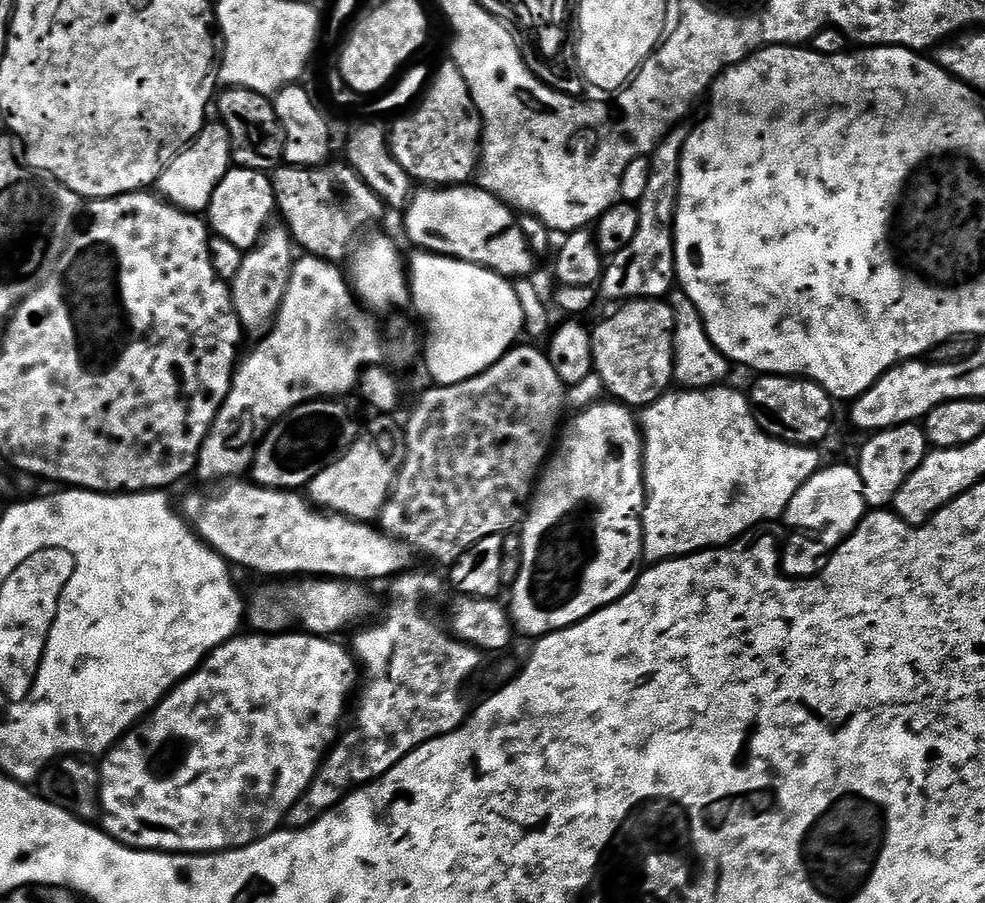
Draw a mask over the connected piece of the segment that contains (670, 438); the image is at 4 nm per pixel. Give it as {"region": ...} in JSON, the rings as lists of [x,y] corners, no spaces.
{"region":[[[713,386],[711,388],[693,388],[691,390],[669,390],[660,396],[652,404],[649,404],[647,408],[643,409],[639,413],[638,423],[640,425],[640,435],[644,441],[644,510],[642,513],[642,519],[644,522],[644,555],[649,561],[659,562],[661,560],[670,560],[678,556],[689,556],[691,552],[703,552],[706,548],[718,548],[726,544],[731,544],[751,533],[753,530],[759,529],[761,526],[759,524],[764,524],[767,520],[777,520],[779,521],[783,517],[784,511],[790,506],[790,498],[794,498],[794,494],[798,494],[798,490],[804,483],[813,475],[815,472],[819,472],[822,467],[822,461],[820,461],[820,456],[816,453],[817,449],[812,446],[805,446],[803,444],[787,444],[784,440],[779,440],[774,438],[766,430],[762,430],[762,426],[758,426],[758,422],[754,418],[752,413],[752,405],[750,403],[749,397],[744,396],[740,392],[735,392],[732,388],[724,388],[728,386]]]}

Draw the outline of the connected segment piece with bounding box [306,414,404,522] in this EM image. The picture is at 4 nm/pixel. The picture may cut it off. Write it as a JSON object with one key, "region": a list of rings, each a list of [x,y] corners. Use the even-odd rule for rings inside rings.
{"region":[[[380,414],[377,420],[367,421],[360,437],[348,447],[343,456],[327,464],[308,483],[306,496],[315,507],[337,516],[348,516],[352,520],[372,522],[379,517],[388,501],[388,495],[404,461],[404,433],[401,425],[392,421],[388,414]]]}

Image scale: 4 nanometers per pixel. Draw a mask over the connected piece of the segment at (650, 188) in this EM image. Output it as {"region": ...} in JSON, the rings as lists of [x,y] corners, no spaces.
{"region":[[[677,126],[660,139],[660,145],[654,149],[648,160],[650,166],[650,178],[646,181],[646,190],[642,198],[636,201],[638,210],[638,231],[634,238],[630,238],[627,246],[622,246],[603,265],[603,273],[598,283],[598,292],[601,297],[615,302],[627,302],[629,300],[659,300],[667,297],[673,291],[677,283],[676,278],[676,238],[674,229],[676,226],[676,203],[678,202],[678,190],[680,189],[680,163],[682,162],[682,150],[688,141],[689,129]]]}

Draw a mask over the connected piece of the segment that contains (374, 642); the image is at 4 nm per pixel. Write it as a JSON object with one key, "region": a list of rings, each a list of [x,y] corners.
{"region":[[[409,570],[391,581],[392,589],[388,592],[388,609],[385,610],[384,617],[377,624],[364,626],[369,628],[361,627],[361,632],[350,643],[350,651],[362,669],[362,683],[354,700],[356,728],[350,729],[348,733],[345,731],[337,739],[334,747],[324,757],[319,773],[308,791],[302,798],[298,798],[298,802],[294,802],[294,806],[290,806],[286,817],[289,829],[310,826],[324,812],[347,798],[353,788],[377,780],[418,746],[458,730],[470,715],[470,703],[460,695],[463,694],[468,679],[479,670],[482,652],[475,645],[453,636],[445,625],[443,628],[436,621],[436,616],[432,613],[432,600],[443,594],[444,584],[432,572],[416,571]]]}

